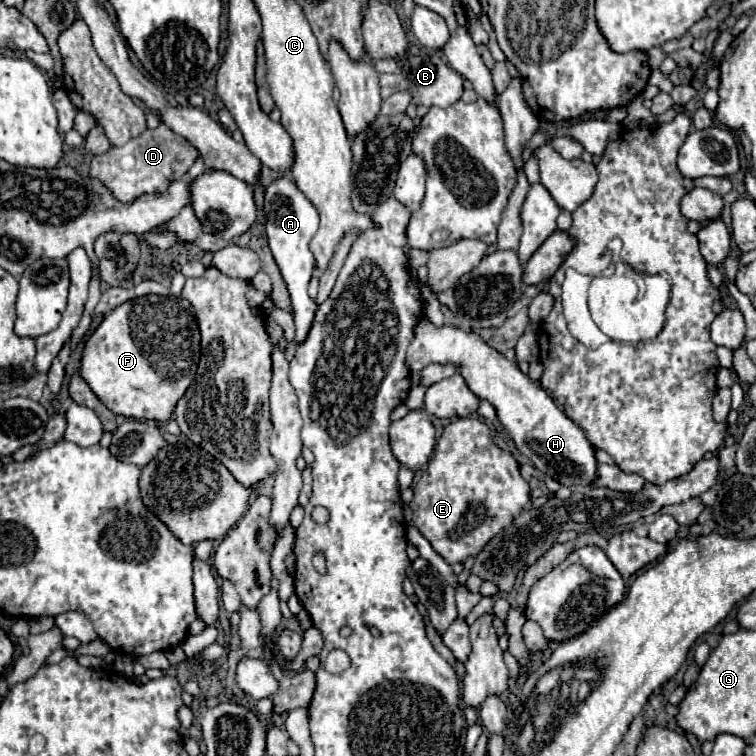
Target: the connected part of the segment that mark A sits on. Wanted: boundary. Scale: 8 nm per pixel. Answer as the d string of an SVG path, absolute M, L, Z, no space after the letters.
M279 176L265 190L265 216L267 216L265 230L269 238L269 248L275 256L275 262L281 268L283 280L287 282L291 302L293 302L293 316L295 316L295 328L297 328L295 340L303 342L307 338L307 332L313 324L313 316L317 310L317 304L307 294L307 284L311 280L313 266L315 266L315 258L309 250L309 242L317 232L319 214L317 214L317 208L307 200L307 196L299 192L297 184L291 178Z

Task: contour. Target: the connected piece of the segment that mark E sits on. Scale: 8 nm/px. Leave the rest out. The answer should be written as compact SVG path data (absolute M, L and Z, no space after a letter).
M457 418L445 426L435 444L433 460L421 472L411 500L413 524L447 564L477 556L531 500L529 484L519 474L511 452L495 446L489 426L481 418Z

